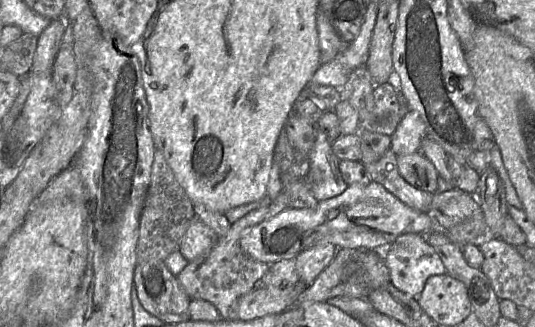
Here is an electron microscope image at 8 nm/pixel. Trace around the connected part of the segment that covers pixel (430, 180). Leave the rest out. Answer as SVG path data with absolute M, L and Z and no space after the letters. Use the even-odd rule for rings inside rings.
M421 152L397 156L400 175L413 187L435 194L438 191L438 172Z

